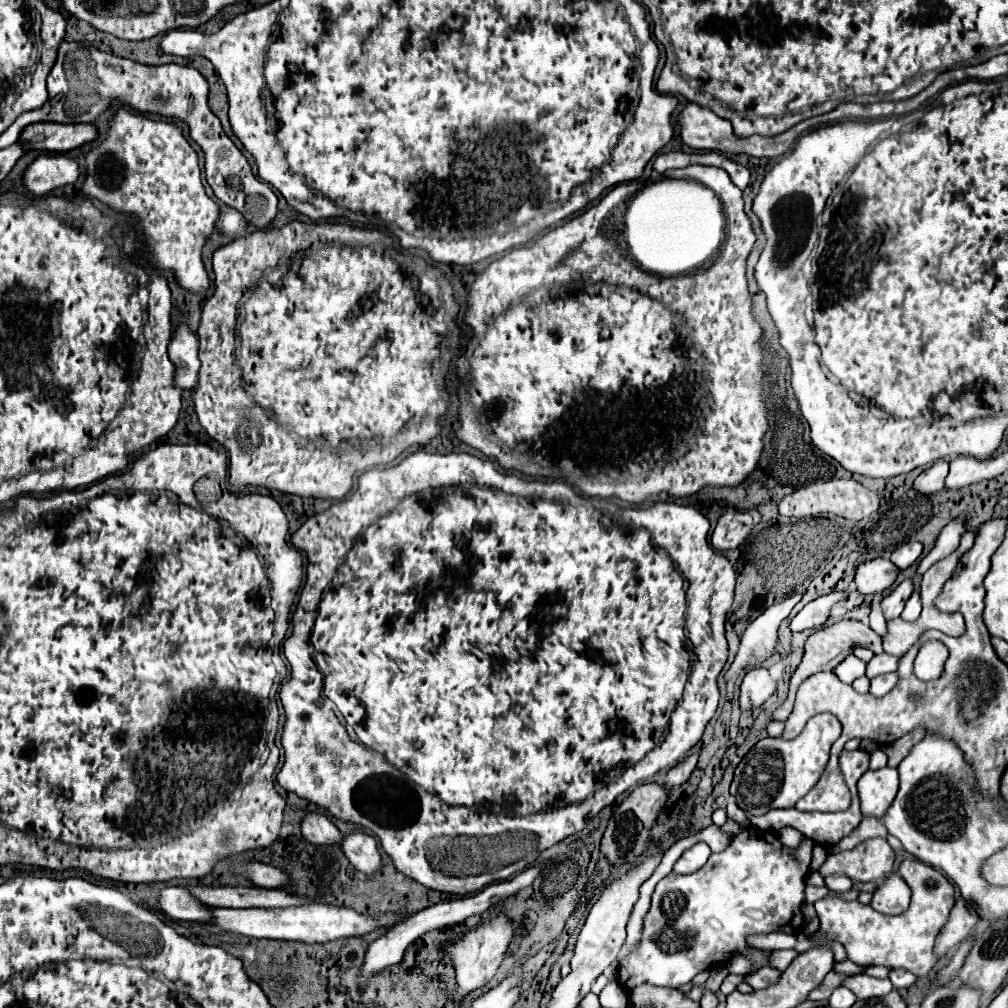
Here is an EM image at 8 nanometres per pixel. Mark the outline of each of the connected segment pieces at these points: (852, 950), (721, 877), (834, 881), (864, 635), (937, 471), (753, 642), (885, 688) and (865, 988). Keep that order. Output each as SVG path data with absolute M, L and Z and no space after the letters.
M918 859L902 861L898 873L912 889L908 911L902 915L884 915L870 909L870 905L862 905L860 901L824 897L814 903L820 919L820 931L830 939L840 941L846 947L848 959L856 965L884 965L888 969L906 969L918 977L926 977L934 967L934 939L948 921L950 909L954 907L954 887L942 875L942 871L924 865Z
M756 827L744 829L738 833L732 843L722 853L712 853L708 863L690 875L670 873L666 875L652 893L652 905L644 917L642 939L632 949L626 959L618 961L616 975L620 985L626 991L632 991L638 985L662 985L662 987L680 987L692 981L700 971L710 969L712 965L720 965L734 955L752 957L752 973L768 965L768 951L756 949L748 953L750 945L746 937L750 935L766 935L766 933L784 932L800 933L804 915L804 875L808 873L812 861L812 849L816 841L804 839L798 847L784 847L776 833L760 831Z
M832 875L826 879L826 885L830 891L836 891L836 893L846 893L852 889L852 879L844 877L844 875Z
M846 619L846 621L840 621L840 623L834 623L834 625L828 625L828 627L822 627L820 631L816 631L814 635L808 637L806 641L806 653L804 653L804 659L802 663L798 665L798 669L794 671L792 679L790 679L790 693L786 697L786 701L774 711L772 719L776 721L786 721L792 713L792 707L794 707L794 695L800 687L800 683L804 679L808 679L810 675L818 673L818 671L832 671L840 661L844 661L854 647L866 647L866 649L872 649L874 653L882 653L882 639L876 631L872 631L868 625L860 623L860 621L852 621L852 619Z
M936 461L932 467L922 471L916 481L914 489L922 495L934 495L944 489L944 475L948 473L948 463L946 461Z
M792 593L784 601L768 607L758 619L754 619L740 639L740 647L734 663L724 673L728 681L736 671L744 671L752 665L758 665L774 655L778 643L778 625L792 611L792 607L802 599L802 593Z
M886 673L886 675L874 677L872 685L870 685L870 693L878 695L878 697L884 697L896 685L896 679L898 679L896 673Z
M852 975L842 981L844 987L848 987L858 999L870 999L870 997L880 997L888 995L892 991L890 979L874 979L868 975Z

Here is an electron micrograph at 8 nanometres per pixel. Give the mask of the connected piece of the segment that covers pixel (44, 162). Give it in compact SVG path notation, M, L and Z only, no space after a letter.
M42 153L30 167L22 173L24 187L36 195L48 195L58 187L70 185L78 179L80 169L72 157L56 155L56 153Z

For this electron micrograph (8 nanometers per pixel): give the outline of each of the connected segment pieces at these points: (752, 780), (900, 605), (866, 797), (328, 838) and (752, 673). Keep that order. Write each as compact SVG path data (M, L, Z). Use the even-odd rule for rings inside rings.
M830 713L814 715L804 731L796 739L782 737L764 737L760 739L748 755L740 761L732 781L732 795L736 795L736 803L750 815L764 815L770 809L786 809L794 807L798 799L802 799L820 779L824 767L830 757L830 747L840 737L842 725Z
M906 579L906 581L902 581L890 595L884 597L884 601L882 601L882 611L884 611L886 621L896 619L896 617L902 613L902 609L904 609L904 605L906 605L906 601L910 599L912 591L914 591L914 583L912 583L910 579Z
M882 767L878 771L866 771L858 783L862 815L882 817L886 809L892 805L898 793L898 785L900 785L898 771L892 767Z
M308 813L304 817L302 835L306 841L314 845L340 845L342 843L342 833L326 815L320 815L320 813Z
M764 667L750 669L740 685L740 709L750 711L762 707L774 691L776 691L776 681L770 677L768 669Z

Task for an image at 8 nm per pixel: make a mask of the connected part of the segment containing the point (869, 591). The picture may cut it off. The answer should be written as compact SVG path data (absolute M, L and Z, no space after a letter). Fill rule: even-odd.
M872 559L862 563L856 569L856 587L862 595L874 595L874 593L884 593L888 587L894 585L900 569L890 563L888 559Z

